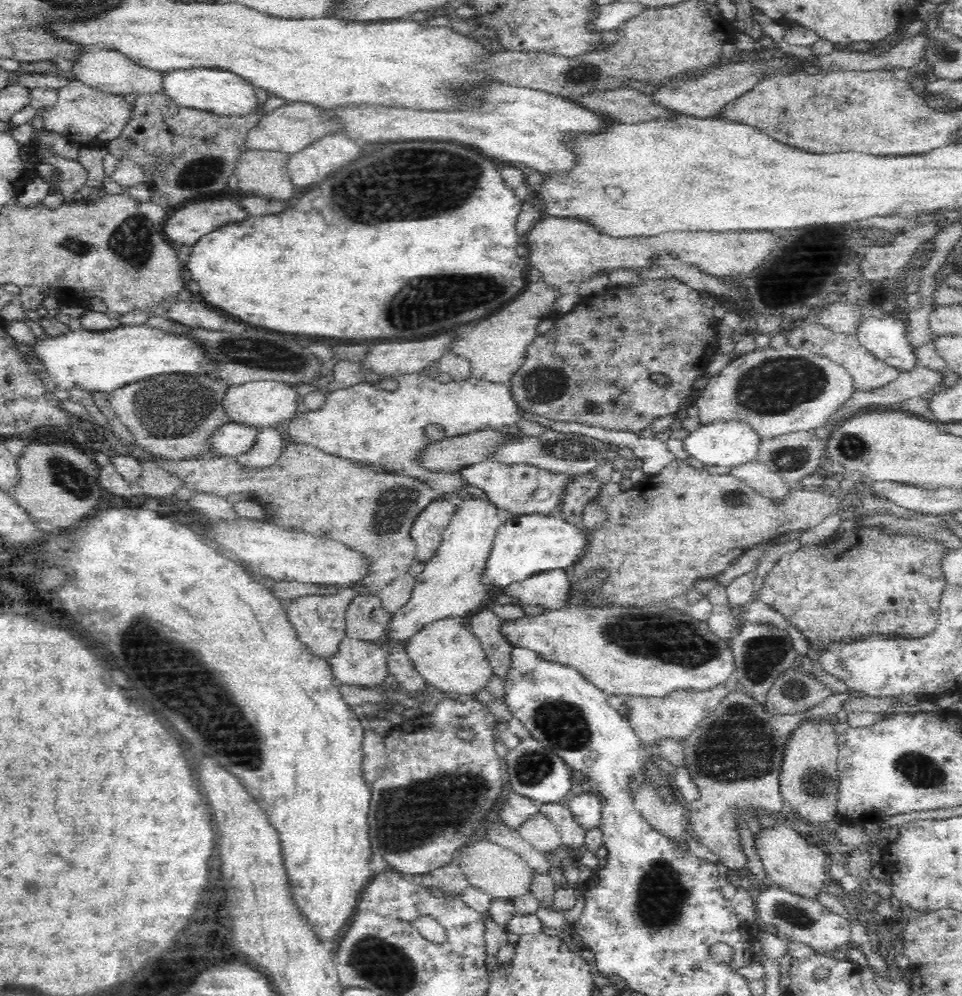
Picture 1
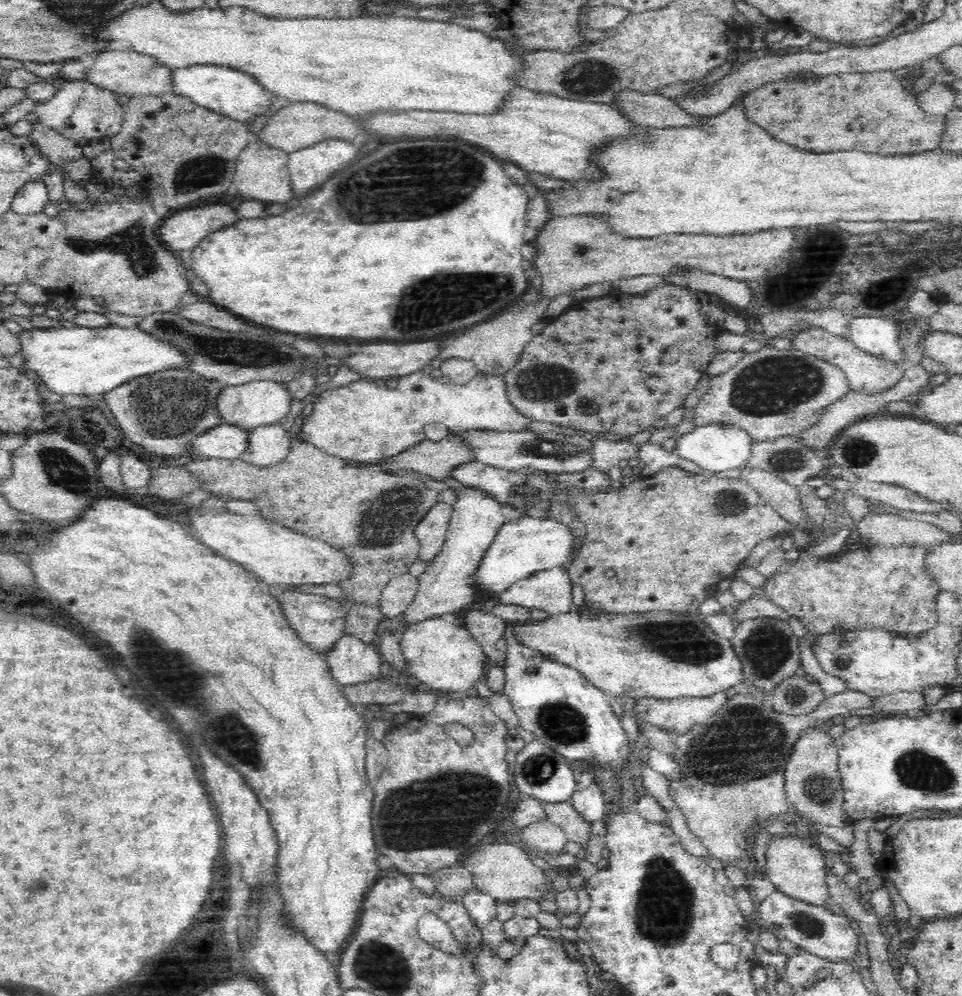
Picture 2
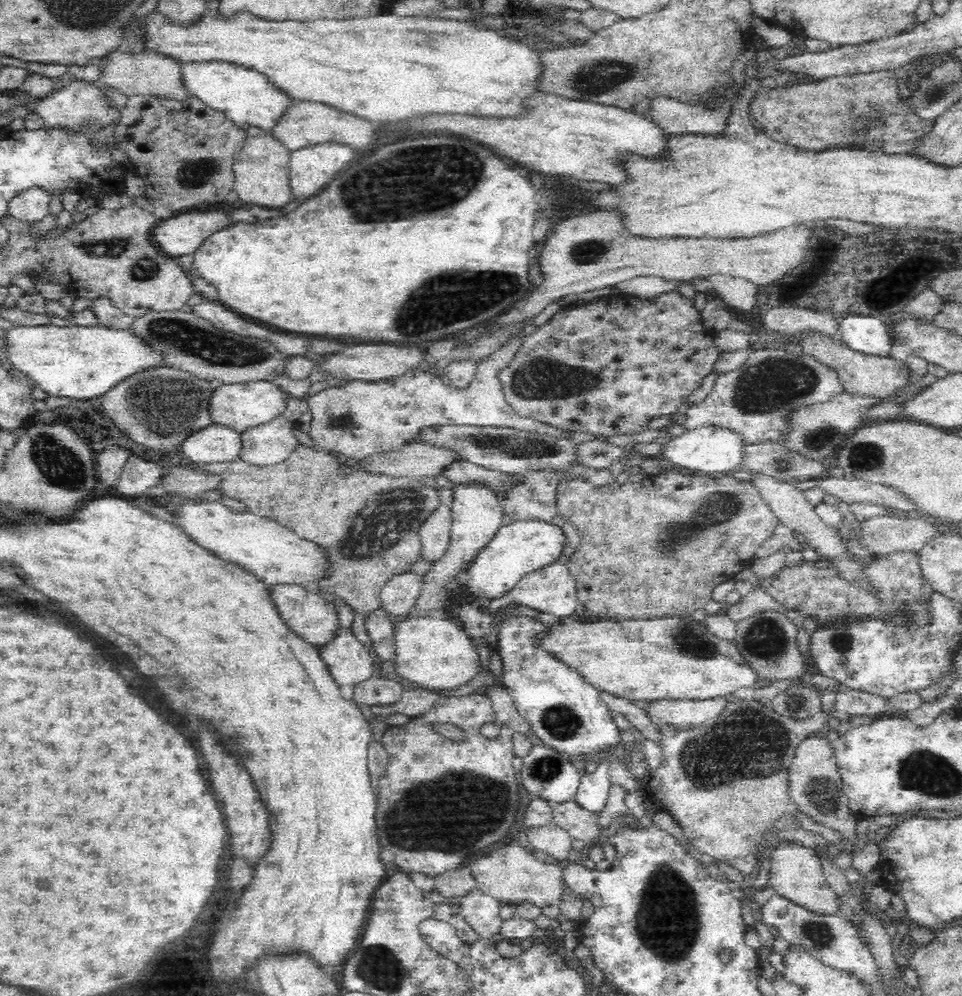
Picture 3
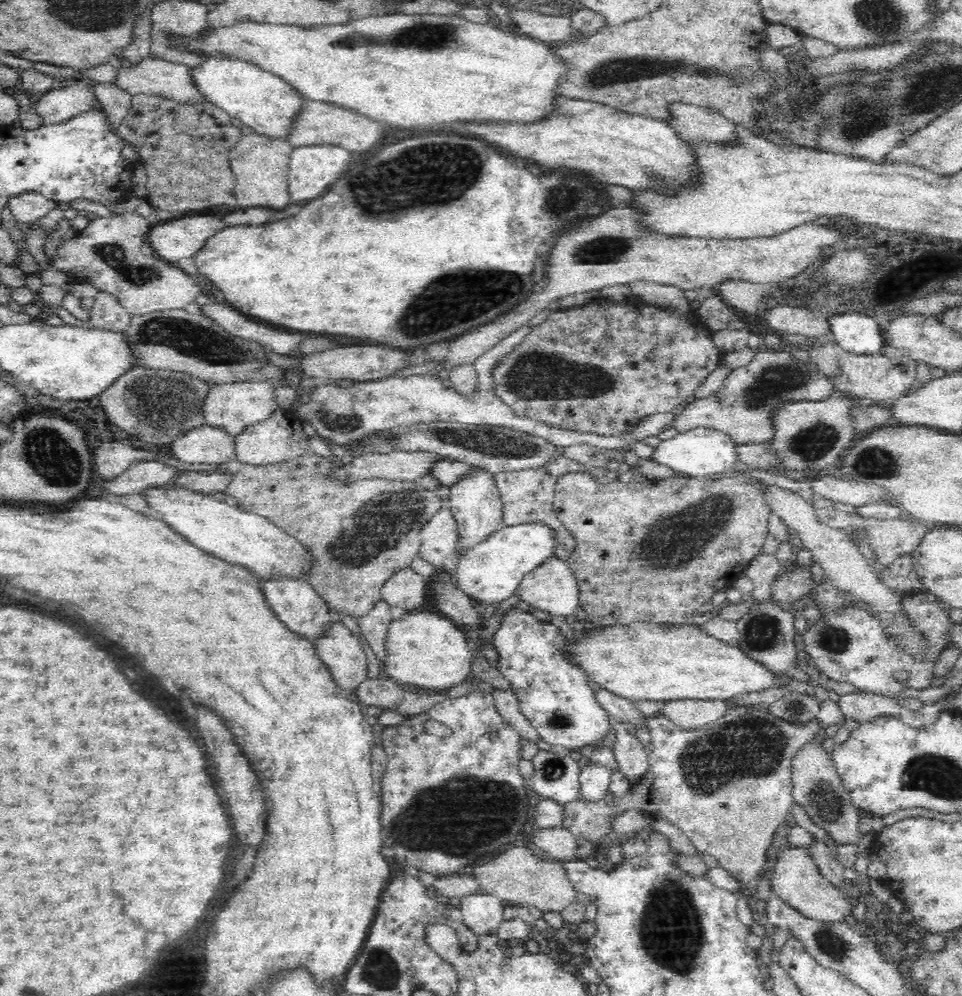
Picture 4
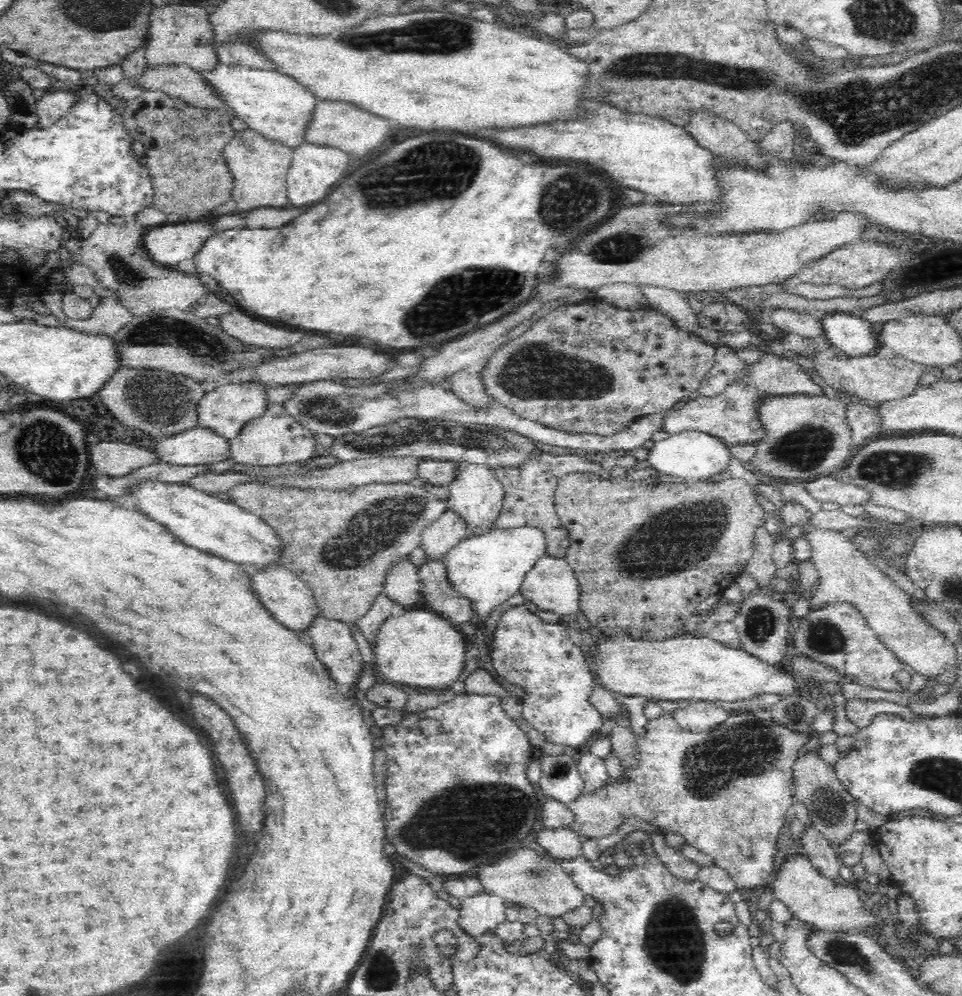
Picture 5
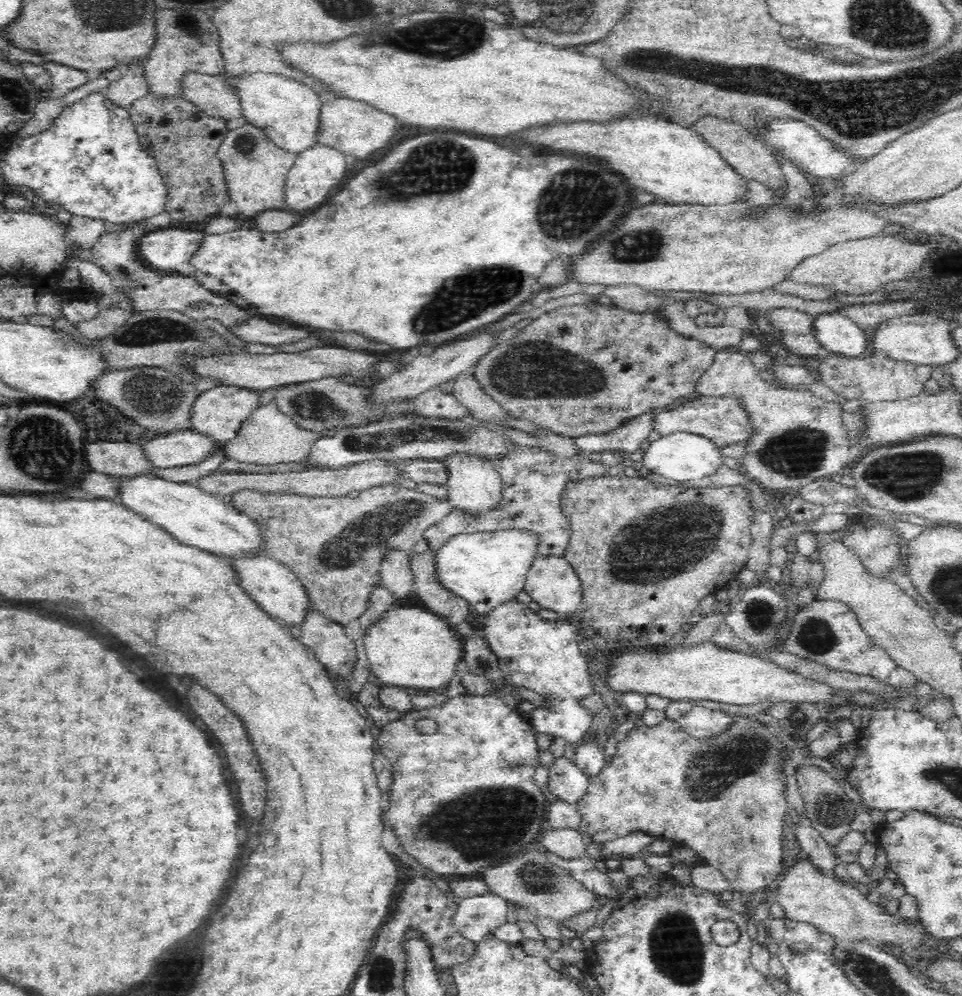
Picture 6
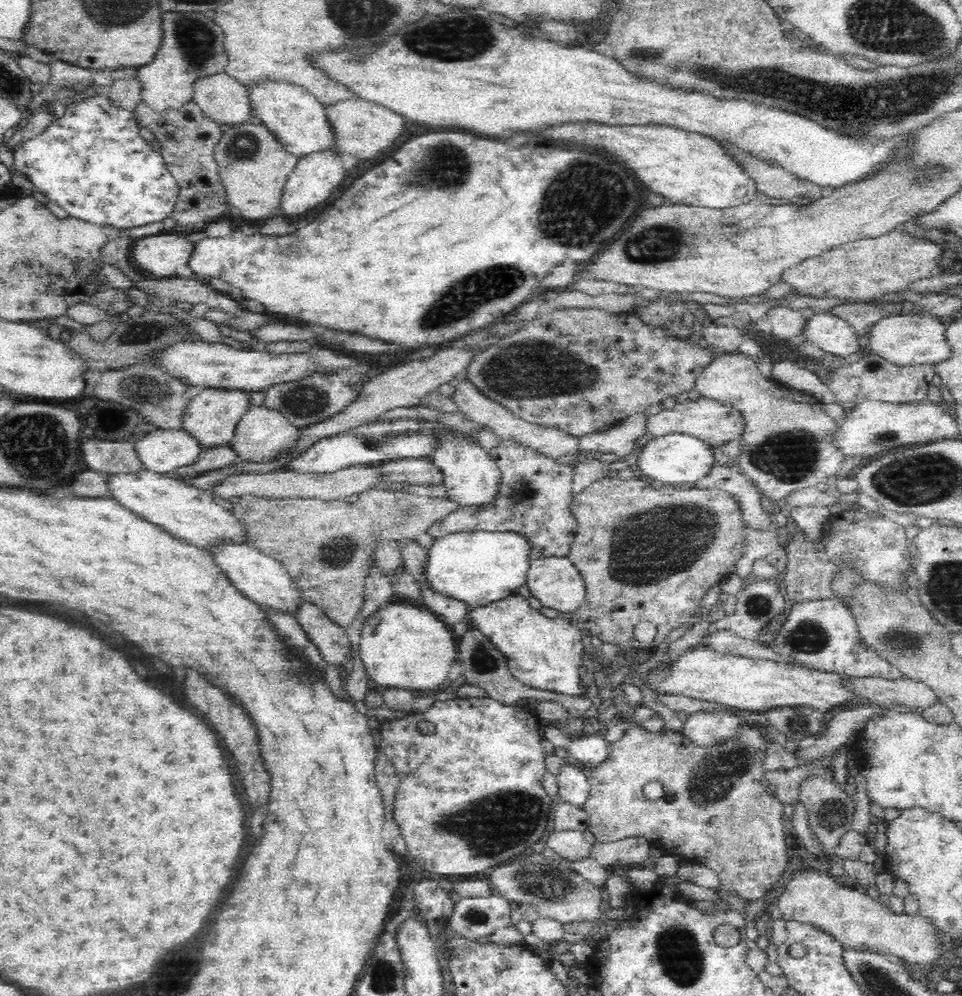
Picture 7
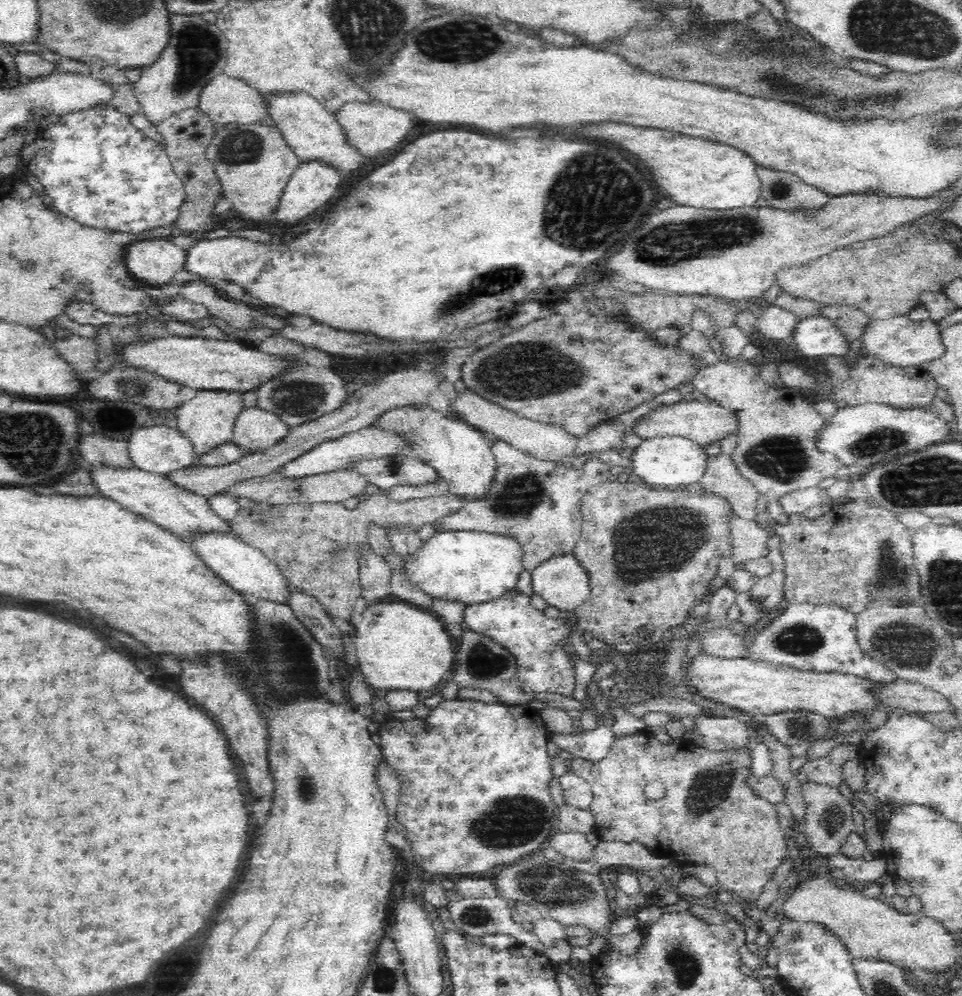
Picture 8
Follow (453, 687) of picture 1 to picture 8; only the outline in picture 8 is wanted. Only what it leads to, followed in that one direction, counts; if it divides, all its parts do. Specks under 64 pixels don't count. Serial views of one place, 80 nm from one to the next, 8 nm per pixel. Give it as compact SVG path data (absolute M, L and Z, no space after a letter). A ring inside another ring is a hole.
M378 602L368 606L361 614L361 621L356 623L348 632L354 642L357 653L357 666L365 674L367 683L378 690L408 690L418 693L421 691L438 691L444 674L452 671L455 666L456 639L448 634L442 620L430 610L403 602Z

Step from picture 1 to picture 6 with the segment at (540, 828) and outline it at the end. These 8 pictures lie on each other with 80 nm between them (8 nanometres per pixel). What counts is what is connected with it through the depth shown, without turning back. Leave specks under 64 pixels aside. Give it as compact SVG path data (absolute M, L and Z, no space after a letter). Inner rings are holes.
M544 828L539 839L545 851L570 860L570 858L580 858L585 855L587 844L584 844L583 836L577 829Z

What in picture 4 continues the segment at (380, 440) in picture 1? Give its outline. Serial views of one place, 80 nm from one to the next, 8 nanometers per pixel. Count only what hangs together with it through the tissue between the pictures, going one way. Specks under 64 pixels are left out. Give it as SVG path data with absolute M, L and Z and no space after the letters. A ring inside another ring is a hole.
M528 323L517 328L512 334L497 342L490 350L482 353L474 359L476 371L475 391L471 395L455 391L445 382L443 374L410 376L390 376L376 381L356 382L352 386L342 388L333 381L318 382L304 399L302 410L296 414L302 422L308 422L318 432L318 436L328 444L338 444L345 448L349 455L359 457L356 445L366 440L372 434L378 432L392 432L396 428L415 428L418 424L430 424L432 422L460 422L469 425L501 426L516 429L528 434L534 434L548 439L556 445L563 447L578 443L596 445L600 448L622 450L624 438L630 438L626 442L634 442L642 436L660 434L674 422L675 415L671 412L654 414L652 418L643 418L632 432L626 432L624 436L602 436L592 433L576 432L550 426L533 418L521 417L515 410L508 406L496 393L496 379L494 368L506 358L506 354L512 354L514 348L532 332L533 326Z

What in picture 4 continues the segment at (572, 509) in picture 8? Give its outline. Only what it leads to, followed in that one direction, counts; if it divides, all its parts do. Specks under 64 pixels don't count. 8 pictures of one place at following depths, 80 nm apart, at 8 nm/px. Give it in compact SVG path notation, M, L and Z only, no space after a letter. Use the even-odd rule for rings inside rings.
M562 458L558 461L552 461L546 464L544 468L528 468L526 470L516 470L514 472L502 472L494 476L495 485L499 490L503 504L503 524L514 526L516 523L541 522L548 523L558 534L559 544L556 546L555 556L562 560L567 560L576 548L576 537L564 526L564 523L556 517L556 511L553 507L555 498L556 480L568 472L588 472L592 476L606 481L612 481L616 478L615 473L604 468L594 468L584 466L579 462L568 458ZM440 507L421 528L419 557L440 570L452 561L457 543L456 521L449 507Z

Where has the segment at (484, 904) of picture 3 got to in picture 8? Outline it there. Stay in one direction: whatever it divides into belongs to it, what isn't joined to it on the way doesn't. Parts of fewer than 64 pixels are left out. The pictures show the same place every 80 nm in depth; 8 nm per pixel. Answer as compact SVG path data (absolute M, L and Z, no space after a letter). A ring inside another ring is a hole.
M500 895L493 896L492 898L463 898L450 902L447 908L450 911L450 920L455 924L454 928L459 933L472 939L486 936L486 934L511 934L518 940L518 945L534 950L534 953L539 956L543 955L547 950L544 943L533 931L527 931L522 923L514 922L511 915L512 903Z

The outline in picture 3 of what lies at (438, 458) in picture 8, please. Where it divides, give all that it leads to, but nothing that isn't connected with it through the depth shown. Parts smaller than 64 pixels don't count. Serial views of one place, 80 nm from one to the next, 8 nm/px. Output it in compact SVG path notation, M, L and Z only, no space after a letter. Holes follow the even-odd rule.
M458 484L453 490L454 500L450 505L453 518L450 527L450 542L444 554L432 563L432 568L423 577L421 591L412 610L412 615L415 616L447 615L447 611L460 599L467 600L469 593L464 583L460 581L460 574L468 572L476 556L496 536L504 520L504 509L500 497L486 485Z

